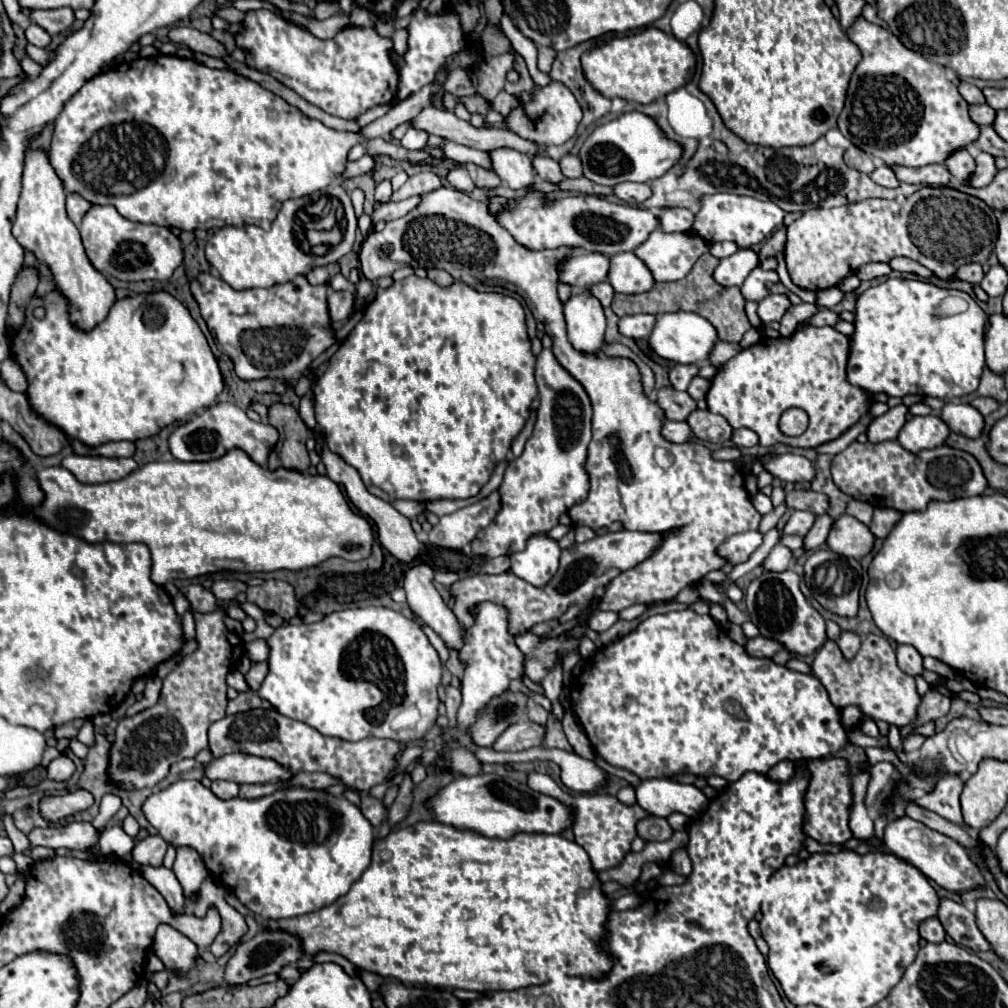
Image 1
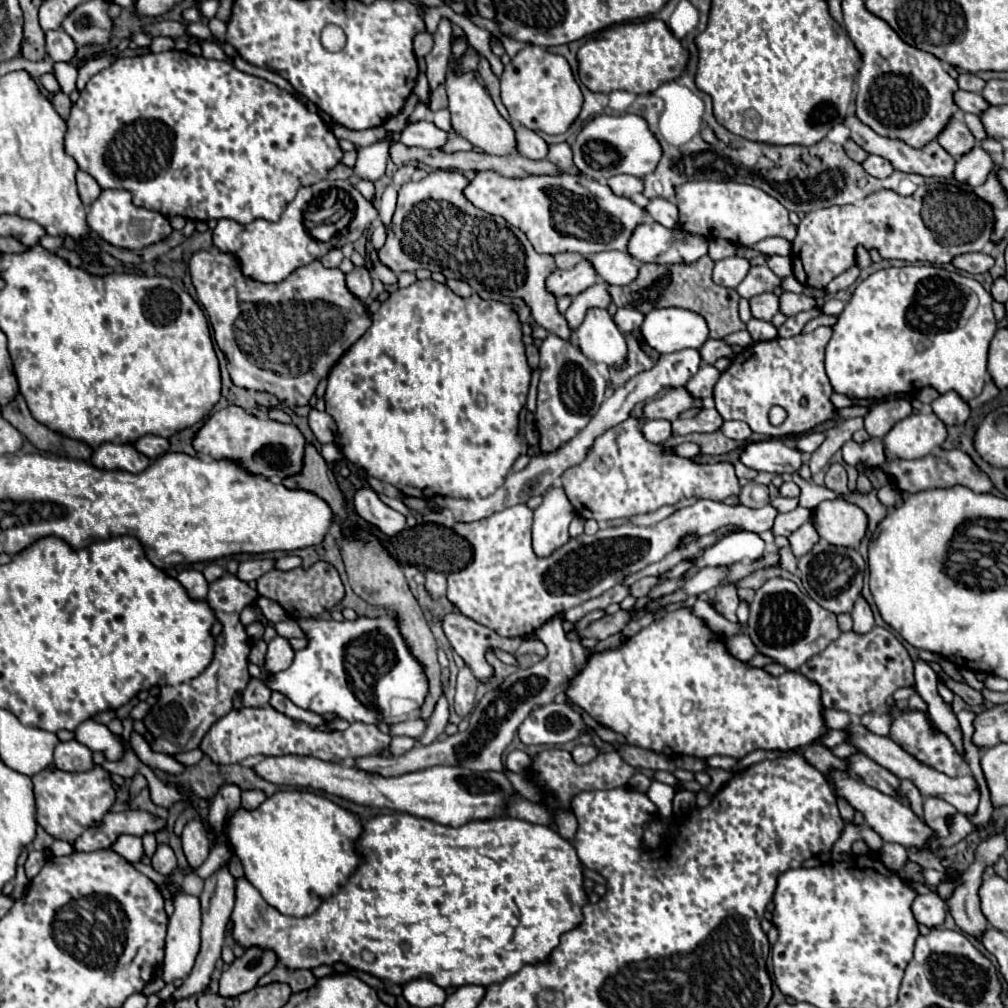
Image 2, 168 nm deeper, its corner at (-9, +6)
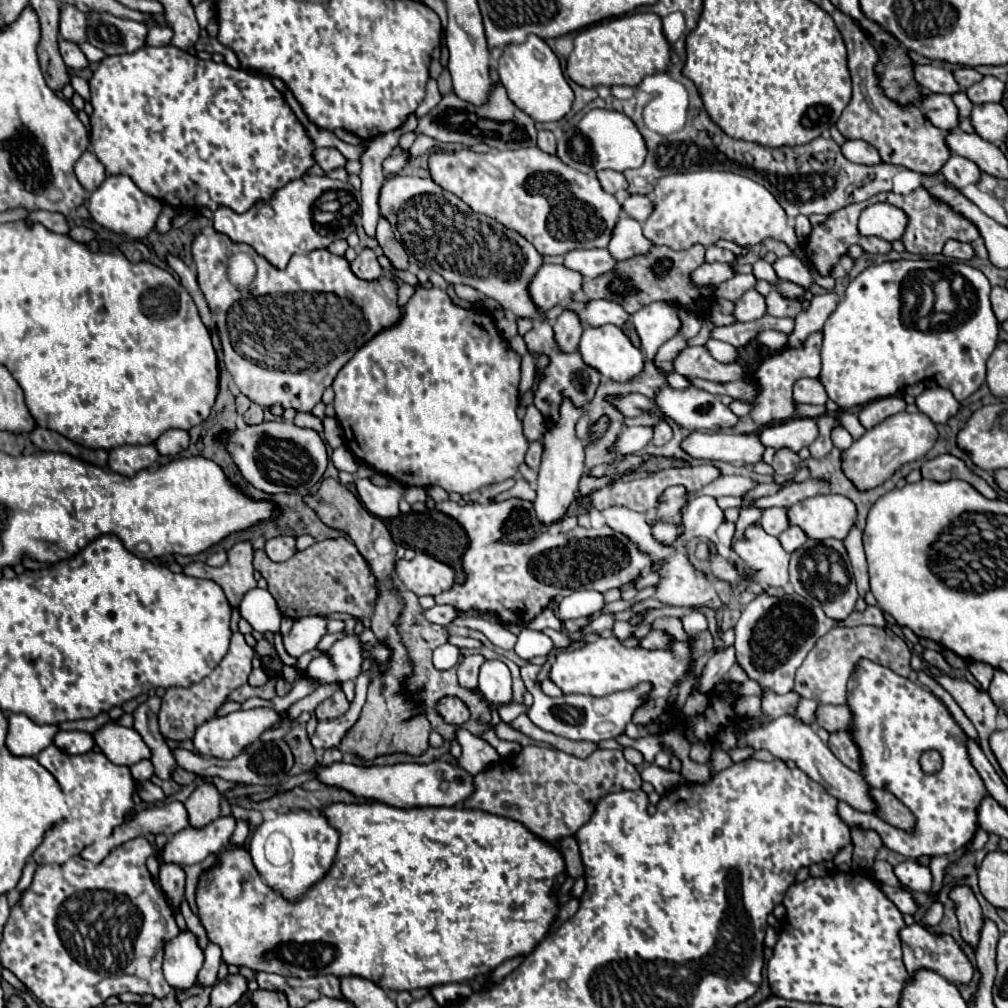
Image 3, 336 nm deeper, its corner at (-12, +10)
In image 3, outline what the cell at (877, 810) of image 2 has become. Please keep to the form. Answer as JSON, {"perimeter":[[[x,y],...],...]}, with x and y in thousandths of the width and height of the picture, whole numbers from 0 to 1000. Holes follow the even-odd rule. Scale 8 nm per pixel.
{"perimeter":[[[784,708],[772,710],[768,712],[764,718],[746,724],[744,728],[740,728],[738,732],[734,732],[732,736],[734,740],[742,738],[750,744],[758,742],[762,746],[766,746],[770,752],[782,756],[786,754],[798,768],[802,768],[808,776],[815,778],[821,788],[825,788],[831,794],[841,796],[843,800],[849,800],[849,804],[857,804],[857,806],[865,806],[865,796],[861,796],[861,788],[857,788],[857,784],[861,784],[861,778],[857,776],[857,772],[853,772],[851,766],[841,764],[835,756],[829,756],[829,750],[821,744],[821,740],[812,732],[810,724],[802,718],[798,718],[794,712],[788,712]]]}

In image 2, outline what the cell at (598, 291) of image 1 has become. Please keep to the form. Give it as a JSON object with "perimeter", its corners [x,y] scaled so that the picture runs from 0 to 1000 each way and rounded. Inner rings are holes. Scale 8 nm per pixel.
{"perimeter":[[[594,280],[594,282],[586,284],[584,288],[578,288],[576,292],[572,292],[568,296],[564,308],[561,310],[561,315],[563,315],[564,323],[570,327],[578,319],[578,313],[584,306],[604,306],[604,302],[606,302],[604,282]]]}

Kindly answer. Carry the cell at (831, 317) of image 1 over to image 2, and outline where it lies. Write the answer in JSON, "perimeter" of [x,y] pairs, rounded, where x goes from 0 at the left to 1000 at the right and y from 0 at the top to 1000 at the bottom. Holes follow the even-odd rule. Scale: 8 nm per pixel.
{"perimeter":[[[813,304],[807,306],[807,308],[801,308],[801,310],[795,310],[795,312],[789,312],[789,313],[781,315],[781,319],[773,325],[773,333],[775,333],[775,335],[785,335],[785,333],[793,331],[793,329],[799,325],[799,321],[801,321],[803,317],[811,315],[811,313],[814,313],[814,306],[813,306]]]}

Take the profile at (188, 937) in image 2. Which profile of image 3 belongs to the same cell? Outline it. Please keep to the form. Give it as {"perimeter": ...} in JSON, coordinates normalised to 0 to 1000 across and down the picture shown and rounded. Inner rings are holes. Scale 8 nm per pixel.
{"perimeter":[[[179,925],[177,931],[173,931],[171,935],[165,937],[163,940],[163,956],[161,956],[161,964],[165,974],[173,980],[173,982],[187,982],[190,978],[196,976],[196,964],[202,956],[202,944],[196,940],[194,937],[194,929],[190,925]]]}

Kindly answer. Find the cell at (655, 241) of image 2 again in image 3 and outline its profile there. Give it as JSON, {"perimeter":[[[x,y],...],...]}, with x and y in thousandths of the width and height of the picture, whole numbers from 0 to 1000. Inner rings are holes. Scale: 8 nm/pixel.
{"perimeter":[[[615,212],[607,234],[605,234],[605,242],[603,242],[603,250],[611,256],[611,258],[619,258],[619,256],[627,256],[631,252],[643,252],[645,244],[643,238],[637,234],[635,222],[627,216],[623,216],[621,212]]]}

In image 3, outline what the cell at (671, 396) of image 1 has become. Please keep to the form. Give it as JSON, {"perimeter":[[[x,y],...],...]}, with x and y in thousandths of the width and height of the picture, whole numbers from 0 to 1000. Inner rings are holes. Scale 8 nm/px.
{"perimeter":[[[621,391],[621,393],[601,393],[601,397],[605,401],[609,401],[619,413],[635,413],[639,409],[643,409],[647,405],[645,395],[637,393],[637,391]]]}

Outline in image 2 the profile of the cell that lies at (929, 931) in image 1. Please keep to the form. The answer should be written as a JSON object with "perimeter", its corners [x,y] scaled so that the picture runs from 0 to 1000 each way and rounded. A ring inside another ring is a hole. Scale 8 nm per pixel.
{"perimeter":[[[924,885],[920,889],[910,889],[908,891],[906,907],[908,907],[912,917],[918,917],[920,921],[930,921],[938,915],[939,899],[938,899],[938,893],[932,887]]]}

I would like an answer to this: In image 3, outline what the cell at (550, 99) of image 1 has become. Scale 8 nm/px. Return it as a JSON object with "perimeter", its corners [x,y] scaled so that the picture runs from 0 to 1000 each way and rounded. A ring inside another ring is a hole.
{"perimeter":[[[528,34],[520,44],[502,46],[494,60],[494,75],[508,101],[512,101],[512,105],[516,105],[516,109],[520,109],[522,113],[528,113],[528,119],[550,121],[565,111],[569,97],[567,87],[560,77],[552,54],[538,38]]]}

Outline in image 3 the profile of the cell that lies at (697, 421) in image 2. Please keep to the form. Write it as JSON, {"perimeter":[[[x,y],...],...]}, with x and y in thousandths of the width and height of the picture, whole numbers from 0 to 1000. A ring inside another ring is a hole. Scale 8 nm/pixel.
{"perimeter":[[[653,419],[651,421],[651,425],[649,425],[649,433],[647,433],[647,440],[649,442],[657,442],[657,440],[661,440],[663,437],[667,435],[667,427],[665,427],[665,423],[663,423],[663,419]]]}

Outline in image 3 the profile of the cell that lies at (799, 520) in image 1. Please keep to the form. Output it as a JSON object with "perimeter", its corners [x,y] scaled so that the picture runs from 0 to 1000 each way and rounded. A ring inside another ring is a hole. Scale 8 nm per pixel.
{"perimeter":[[[760,504],[754,514],[754,522],[758,524],[758,528],[766,532],[774,532],[784,522],[784,518],[782,512],[778,510],[778,504]]]}

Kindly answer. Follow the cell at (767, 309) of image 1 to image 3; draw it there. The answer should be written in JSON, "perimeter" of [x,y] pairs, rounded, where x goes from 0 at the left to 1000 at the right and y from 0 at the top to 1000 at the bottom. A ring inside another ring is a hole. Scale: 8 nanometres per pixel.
{"perimeter":[[[742,288],[734,294],[734,298],[728,300],[728,315],[732,319],[744,319],[750,315],[756,315],[760,312],[758,294],[750,288]]]}

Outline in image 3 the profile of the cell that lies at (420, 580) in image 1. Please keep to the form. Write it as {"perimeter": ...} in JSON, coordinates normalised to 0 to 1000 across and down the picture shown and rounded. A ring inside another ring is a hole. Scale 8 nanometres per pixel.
{"perimeter":[[[484,655],[476,663],[476,679],[474,685],[478,690],[490,698],[506,698],[508,696],[508,673],[506,665],[496,655]]]}

